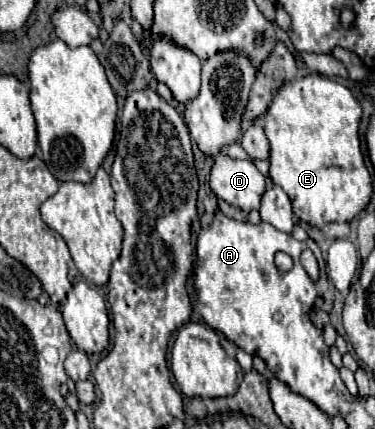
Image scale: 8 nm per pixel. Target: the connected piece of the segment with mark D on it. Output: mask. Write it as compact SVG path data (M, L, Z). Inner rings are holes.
M217 155L211 177L211 191L243 211L259 209L261 195L265 193L265 177L251 161L231 159L227 155Z

